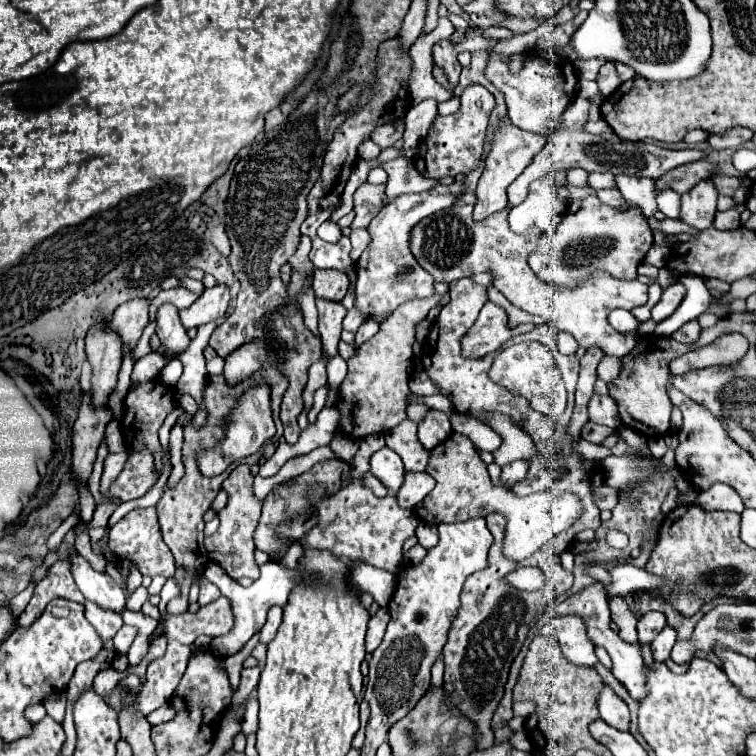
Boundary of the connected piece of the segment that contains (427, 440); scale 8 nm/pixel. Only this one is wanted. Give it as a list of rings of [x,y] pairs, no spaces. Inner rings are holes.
[[[430,410],[422,422],[420,422],[420,444],[426,450],[432,450],[434,446],[438,446],[442,440],[446,440],[452,434],[450,428],[450,420],[444,412],[438,410]],[[434,444],[434,446],[432,446]]]

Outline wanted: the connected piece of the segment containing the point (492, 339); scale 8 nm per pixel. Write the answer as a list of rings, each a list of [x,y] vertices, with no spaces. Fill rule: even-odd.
[[[486,302],[480,310],[476,324],[462,338],[462,356],[464,358],[482,358],[498,350],[506,340],[516,334],[534,330],[534,324],[518,324],[516,328],[508,326],[508,314],[494,302]]]

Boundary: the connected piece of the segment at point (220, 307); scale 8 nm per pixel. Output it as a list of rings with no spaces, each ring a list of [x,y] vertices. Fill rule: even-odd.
[[[216,284],[210,290],[204,290],[204,294],[186,310],[180,310],[180,320],[184,328],[196,328],[206,322],[214,322],[224,318],[226,308],[230,302],[230,292],[226,284]]]

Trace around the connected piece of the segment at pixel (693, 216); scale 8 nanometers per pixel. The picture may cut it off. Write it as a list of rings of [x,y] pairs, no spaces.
[[[702,180],[702,184],[682,194],[680,220],[684,220],[688,226],[696,230],[710,228],[716,214],[716,198],[718,198],[718,192],[712,180]]]

